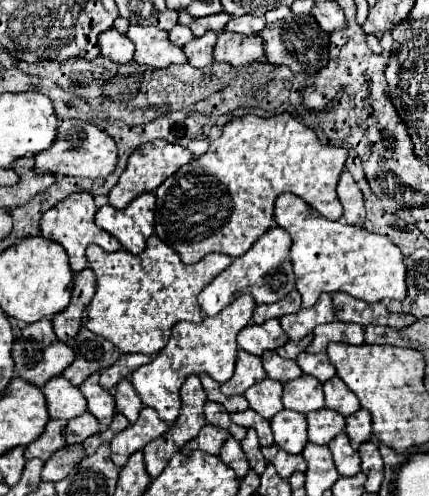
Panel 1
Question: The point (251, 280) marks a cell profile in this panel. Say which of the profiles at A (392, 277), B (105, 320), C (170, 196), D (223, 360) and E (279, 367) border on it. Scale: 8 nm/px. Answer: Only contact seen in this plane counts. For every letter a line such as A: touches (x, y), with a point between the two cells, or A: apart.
A: touches (288, 252)
B: touches (207, 284)
C: touches (254, 241)
D: touches (231, 302)
E: apart

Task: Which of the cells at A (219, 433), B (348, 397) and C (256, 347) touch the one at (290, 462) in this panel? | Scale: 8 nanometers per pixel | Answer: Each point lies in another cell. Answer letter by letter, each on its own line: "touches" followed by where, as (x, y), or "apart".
A: apart
B: apart
C: apart

